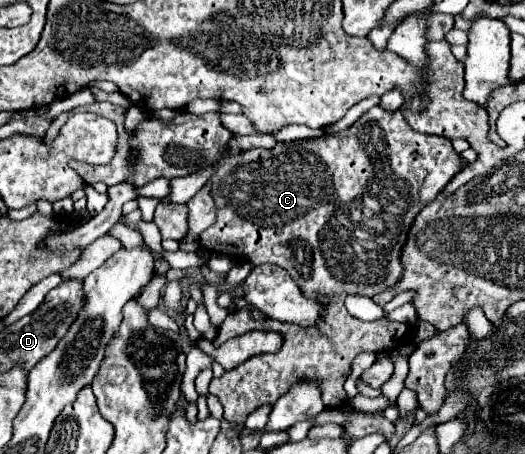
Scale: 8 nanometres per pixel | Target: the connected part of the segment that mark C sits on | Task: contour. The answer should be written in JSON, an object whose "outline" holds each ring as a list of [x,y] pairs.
{"outline":[[[94,102],[88,106],[82,106],[78,110],[84,112],[96,112],[100,116],[110,118],[118,126],[118,152],[114,160],[106,166],[90,166],[72,160],[70,166],[84,178],[86,184],[104,182],[106,186],[112,184],[146,184],[156,178],[180,178],[188,176],[192,172],[198,172],[200,168],[214,166],[214,174],[210,176],[212,186],[212,198],[218,212],[218,222],[212,224],[206,232],[200,236],[200,246],[204,250],[216,252],[216,254],[228,254],[234,260],[248,260],[254,266],[258,264],[276,264],[282,266],[294,282],[298,282],[300,290],[310,298],[324,298],[326,314],[324,318],[312,326],[312,328],[300,328],[296,324],[282,324],[278,320],[266,320],[256,322],[250,318],[246,310],[234,310],[226,316],[222,326],[218,328],[218,336],[214,338],[214,346],[224,344],[230,338],[242,336],[252,330],[264,330],[264,332],[278,332],[282,336],[282,348],[274,354],[258,354],[242,362],[232,372],[224,372],[218,380],[210,382],[210,394],[218,396],[224,406],[224,418],[236,424],[246,422],[248,414],[264,404],[274,404],[286,390],[290,390],[296,382],[314,382],[322,392],[322,402],[326,408],[338,408],[346,402],[344,382],[350,374],[352,360],[364,352],[384,352],[394,350],[406,344],[408,326],[390,322],[390,320],[374,320],[374,322],[362,322],[348,314],[344,306],[344,298],[348,294],[362,294],[362,296],[374,296],[392,284],[400,280],[402,264],[400,264],[400,252],[406,242],[410,224],[414,216],[434,200],[438,192],[444,190],[444,186],[458,174],[466,162],[456,154],[452,148],[452,142],[444,136],[428,136],[414,132],[402,112],[384,112],[382,108],[368,110],[360,120],[354,122],[354,126],[346,128],[344,134],[324,134],[320,138],[300,140],[300,142],[276,142],[274,148],[252,148],[244,150],[236,158],[228,158],[228,142],[234,138],[230,130],[226,130],[220,122],[218,112],[206,112],[206,114],[190,114],[182,112],[176,118],[184,118],[166,124],[160,118],[144,118],[134,132],[128,132],[124,126],[126,110],[120,106],[114,106],[110,102]]]}

